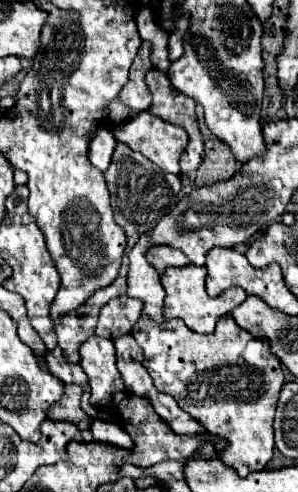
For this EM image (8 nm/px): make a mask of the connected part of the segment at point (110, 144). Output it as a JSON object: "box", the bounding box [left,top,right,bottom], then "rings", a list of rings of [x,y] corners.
{"box":[90,128,116,172],"rings":[[[98,128],[96,138],[90,142],[90,162],[100,168],[102,172],[110,164],[112,152],[116,148],[116,140],[108,128]]]}

